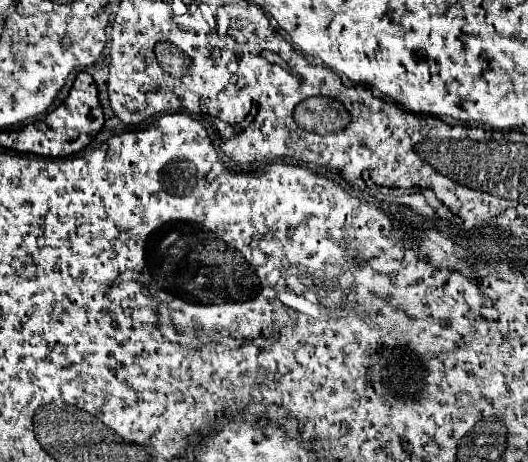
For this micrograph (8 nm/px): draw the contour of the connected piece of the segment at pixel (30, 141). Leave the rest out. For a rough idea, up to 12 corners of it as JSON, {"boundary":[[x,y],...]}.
{"boundary":[[78,73],[70,95],[18,131],[16,151],[64,157],[104,125],[96,83]]}

